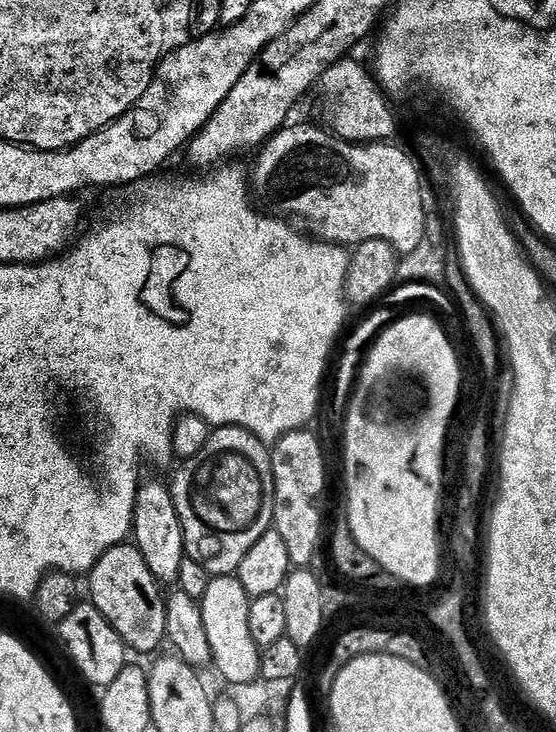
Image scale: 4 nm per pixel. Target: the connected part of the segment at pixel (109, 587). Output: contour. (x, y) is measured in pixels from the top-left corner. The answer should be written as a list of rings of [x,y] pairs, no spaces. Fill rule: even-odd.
[[[125,542],[122,544],[117,544],[116,547],[109,550],[109,552],[105,552],[104,557],[100,559],[95,566],[92,567],[92,571],[90,575],[87,577],[88,580],[88,588],[86,584],[86,592],[90,595],[90,603],[94,605],[96,609],[99,610],[101,614],[106,618],[106,622],[110,622],[110,626],[116,633],[118,634],[118,638],[123,642],[125,649],[131,650],[132,648],[136,652],[152,652],[156,647],[161,643],[162,645],[166,640],[166,596],[162,591],[162,585],[159,581],[156,580],[154,574],[150,572],[150,568],[146,564],[145,558],[139,552],[138,548],[133,546],[131,543]]]

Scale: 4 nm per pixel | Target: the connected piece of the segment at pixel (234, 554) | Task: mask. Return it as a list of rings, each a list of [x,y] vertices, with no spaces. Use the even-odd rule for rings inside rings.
[[[216,428],[211,433],[206,444],[202,450],[194,457],[190,457],[186,462],[181,463],[181,468],[177,470],[176,477],[170,480],[170,487],[173,496],[174,506],[177,507],[178,518],[181,519],[182,534],[184,535],[184,550],[187,559],[194,562],[202,562],[202,566],[206,566],[206,570],[212,577],[217,576],[230,576],[239,573],[242,566],[242,558],[246,558],[246,554],[250,554],[250,549],[254,547],[254,542],[258,542],[258,538],[262,538],[262,534],[266,534],[273,527],[274,521],[272,519],[272,496],[269,489],[266,487],[266,480],[263,475],[260,475],[256,482],[258,482],[258,500],[266,499],[266,504],[260,510],[258,518],[250,518],[262,526],[254,526],[250,532],[236,532],[238,536],[234,538],[234,544],[230,540],[222,540],[226,538],[224,532],[220,530],[220,542],[214,538],[214,534],[210,534],[202,524],[198,524],[198,520],[194,520],[194,514],[190,510],[188,500],[198,500],[202,490],[216,490],[214,484],[218,480],[224,482],[228,478],[220,478],[224,476],[224,472],[216,472],[222,464],[224,458],[246,458],[248,460],[255,460],[257,462],[267,461],[270,456],[270,448],[265,441],[259,440],[253,434],[248,432],[245,428]],[[204,468],[204,472],[202,472]],[[218,476],[218,478],[216,478]],[[192,526],[196,526],[196,532],[192,534]]]

